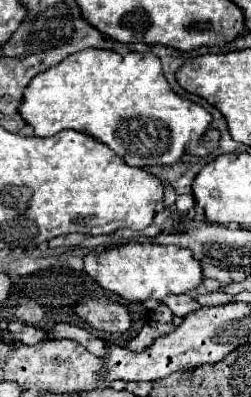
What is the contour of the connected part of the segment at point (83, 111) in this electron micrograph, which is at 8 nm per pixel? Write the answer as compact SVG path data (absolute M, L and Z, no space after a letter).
M85 49L65 57L49 71L33 77L25 87L23 103L19 105L23 119L35 129L37 137L53 137L63 129L75 129L95 137L111 147L125 163L133 167L173 165L185 153L189 143L199 143L209 129L213 117L199 103L179 97L165 79L157 55L145 53L115 53L107 49Z

